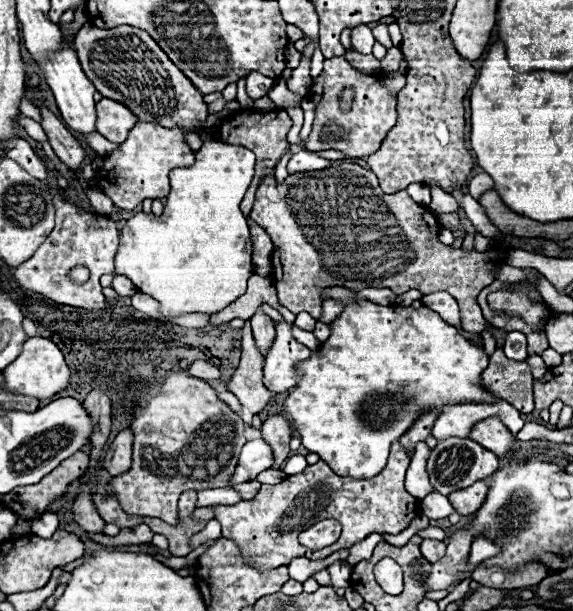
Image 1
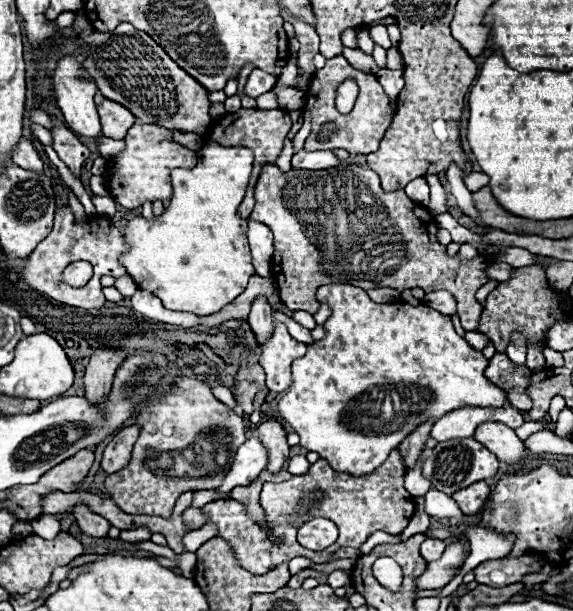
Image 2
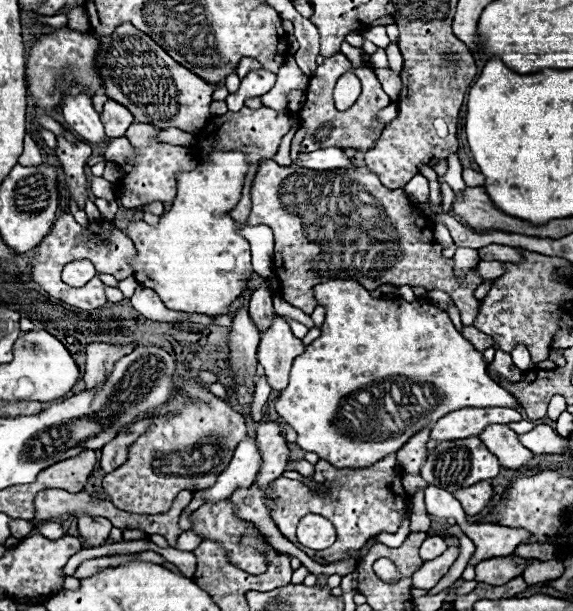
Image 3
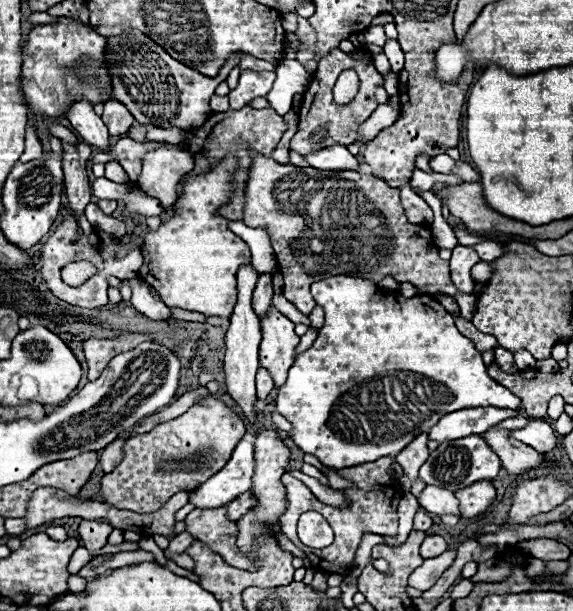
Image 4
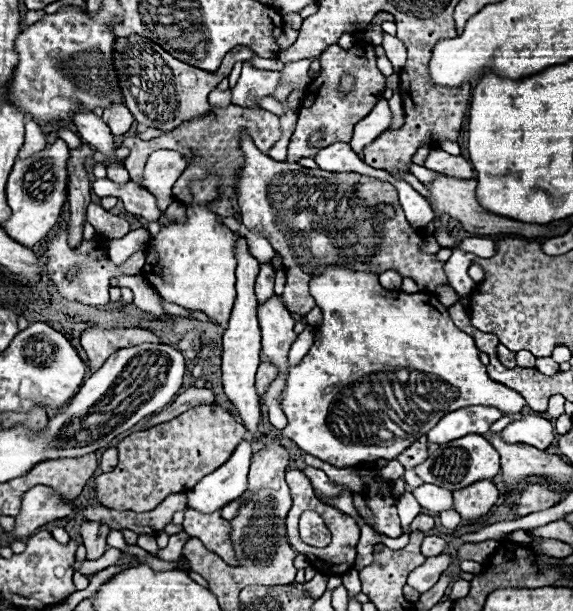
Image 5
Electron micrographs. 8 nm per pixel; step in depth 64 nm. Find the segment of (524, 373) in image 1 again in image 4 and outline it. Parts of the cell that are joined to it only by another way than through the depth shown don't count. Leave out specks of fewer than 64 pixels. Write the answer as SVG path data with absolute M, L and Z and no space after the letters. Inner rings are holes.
M496 348L494 354L496 354L496 364L498 364L504 372L512 372L512 374L518 372L518 368L516 368L516 364L514 364L512 352L508 352L506 348Z

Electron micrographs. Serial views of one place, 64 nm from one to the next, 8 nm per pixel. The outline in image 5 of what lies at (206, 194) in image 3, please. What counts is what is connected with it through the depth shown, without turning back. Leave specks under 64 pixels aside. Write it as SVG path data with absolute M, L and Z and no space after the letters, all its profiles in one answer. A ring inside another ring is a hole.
M216 176L192 184L194 200L186 206L188 220L184 224L164 226L160 234L150 240L144 276L168 302L184 306L186 310L202 310L216 324L226 324L236 298L236 234L220 222L218 214L206 208L210 200L218 198L218 186Z

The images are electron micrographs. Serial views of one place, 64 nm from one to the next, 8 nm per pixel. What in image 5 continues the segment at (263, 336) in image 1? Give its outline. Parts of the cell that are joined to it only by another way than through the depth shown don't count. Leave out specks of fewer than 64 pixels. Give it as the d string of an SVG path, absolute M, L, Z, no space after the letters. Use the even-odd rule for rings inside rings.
M260 264L260 272L256 278L256 298L258 302L268 300L274 294L274 276L276 270L272 264Z

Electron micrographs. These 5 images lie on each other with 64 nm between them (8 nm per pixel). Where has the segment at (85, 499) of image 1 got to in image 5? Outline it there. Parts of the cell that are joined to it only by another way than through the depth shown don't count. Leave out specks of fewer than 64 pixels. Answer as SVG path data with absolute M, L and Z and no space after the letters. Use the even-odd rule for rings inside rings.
M84 522L80 528L82 534L82 544L86 546L86 558L88 560L98 560L106 552L106 536L110 528L106 524L98 522Z

